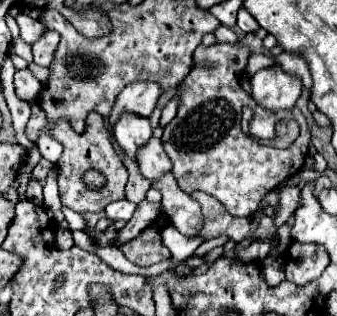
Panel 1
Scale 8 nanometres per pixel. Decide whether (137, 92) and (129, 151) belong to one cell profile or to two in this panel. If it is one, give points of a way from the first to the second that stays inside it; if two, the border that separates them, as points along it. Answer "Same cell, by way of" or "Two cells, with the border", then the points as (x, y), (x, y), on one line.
Two cells, with the border (113, 126), (117, 123), (117, 120), (121, 119), (121, 116), (125, 112), (133, 113), (134, 115), (146, 116), (148, 118)

